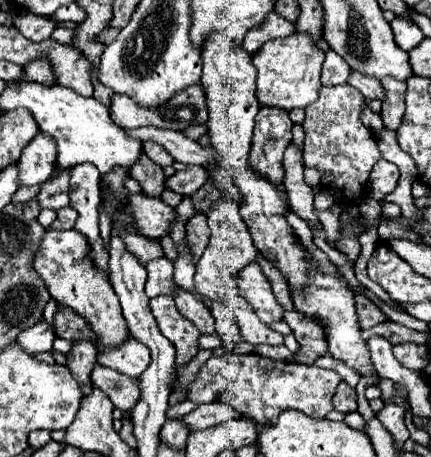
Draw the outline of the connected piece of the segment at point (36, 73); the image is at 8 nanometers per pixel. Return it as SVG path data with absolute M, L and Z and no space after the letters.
M46 56L30 60L28 64L24 64L24 74L22 74L20 80L38 82L38 84L46 84L46 86L56 84L56 76L52 72L52 64L50 64L50 60Z

